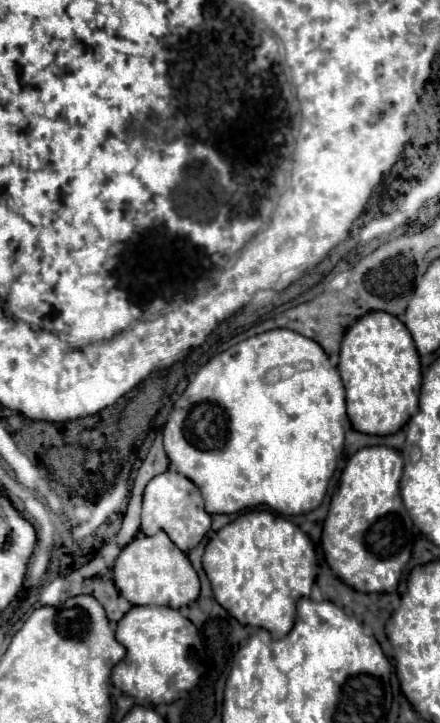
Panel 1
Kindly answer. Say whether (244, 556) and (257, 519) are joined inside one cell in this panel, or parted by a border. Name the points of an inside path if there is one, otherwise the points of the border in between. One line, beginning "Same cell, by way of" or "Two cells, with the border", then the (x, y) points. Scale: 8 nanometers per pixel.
Same cell, by way of (247, 540)

